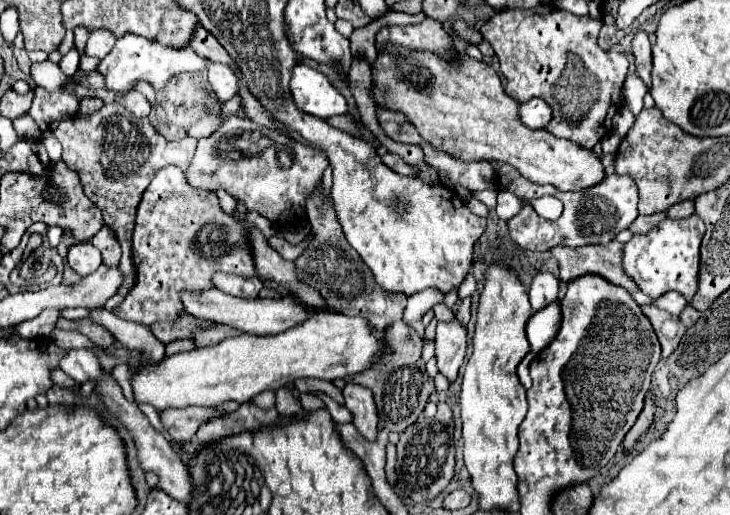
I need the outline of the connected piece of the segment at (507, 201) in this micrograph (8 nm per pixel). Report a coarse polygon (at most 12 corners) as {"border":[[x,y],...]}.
{"border":[[510,191],[498,193],[498,217],[508,221],[520,211],[518,195]]}

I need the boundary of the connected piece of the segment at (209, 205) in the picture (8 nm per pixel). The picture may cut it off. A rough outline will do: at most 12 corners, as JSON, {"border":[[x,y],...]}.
{"border":[[160,169],[142,195],[136,283],[114,313],[178,323],[180,293],[254,275],[216,193]]}

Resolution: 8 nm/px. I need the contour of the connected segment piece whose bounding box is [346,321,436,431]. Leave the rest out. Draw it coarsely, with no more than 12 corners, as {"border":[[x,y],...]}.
{"border":[[404,321],[394,355],[346,381],[372,389],[380,423],[404,431],[436,387],[422,337]]}

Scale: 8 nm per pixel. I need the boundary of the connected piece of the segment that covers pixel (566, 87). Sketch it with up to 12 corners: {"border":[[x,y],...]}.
{"border":[[552,5],[494,13],[506,93],[556,137],[610,133],[628,71],[602,21]]}

